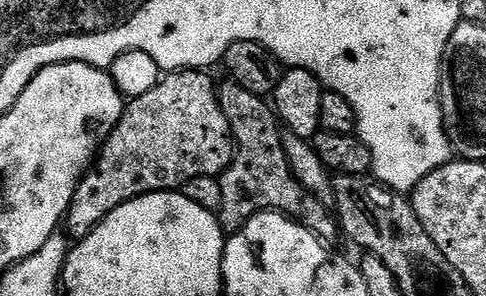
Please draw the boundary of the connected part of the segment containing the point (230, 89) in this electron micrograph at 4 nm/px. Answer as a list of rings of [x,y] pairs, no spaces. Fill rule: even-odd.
[[[230,80],[224,81],[224,86],[218,87],[219,104],[221,112],[225,112],[225,120],[229,120],[231,129],[231,139],[235,141],[236,152],[231,158],[229,168],[225,173],[219,175],[217,185],[219,185],[219,210],[217,217],[221,228],[225,232],[234,232],[239,230],[256,212],[265,210],[274,210],[280,214],[286,214],[295,222],[303,223],[303,227],[312,232],[319,238],[331,240],[330,238],[337,234],[337,222],[333,217],[332,211],[322,206],[320,199],[314,194],[307,193],[300,186],[299,182],[293,176],[291,165],[287,159],[287,153],[283,147],[284,131],[281,129],[281,123],[272,107],[267,106],[260,95],[249,92],[241,88],[236,82]]]

